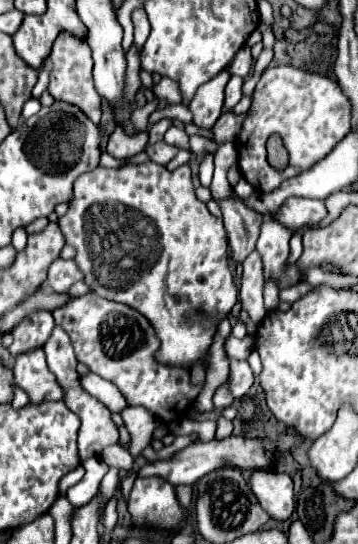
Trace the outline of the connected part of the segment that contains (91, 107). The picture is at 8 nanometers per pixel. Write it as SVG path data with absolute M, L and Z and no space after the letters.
M61 34L57 38L57 42L53 44L53 52L51 52L51 82L49 82L49 94L55 100L67 102L77 106L79 110L83 110L87 114L87 118L93 124L99 124L101 118L101 96L97 94L95 86L93 86L93 78L91 78L91 50L87 46L87 42L79 42L79 38L71 36L71 34Z

